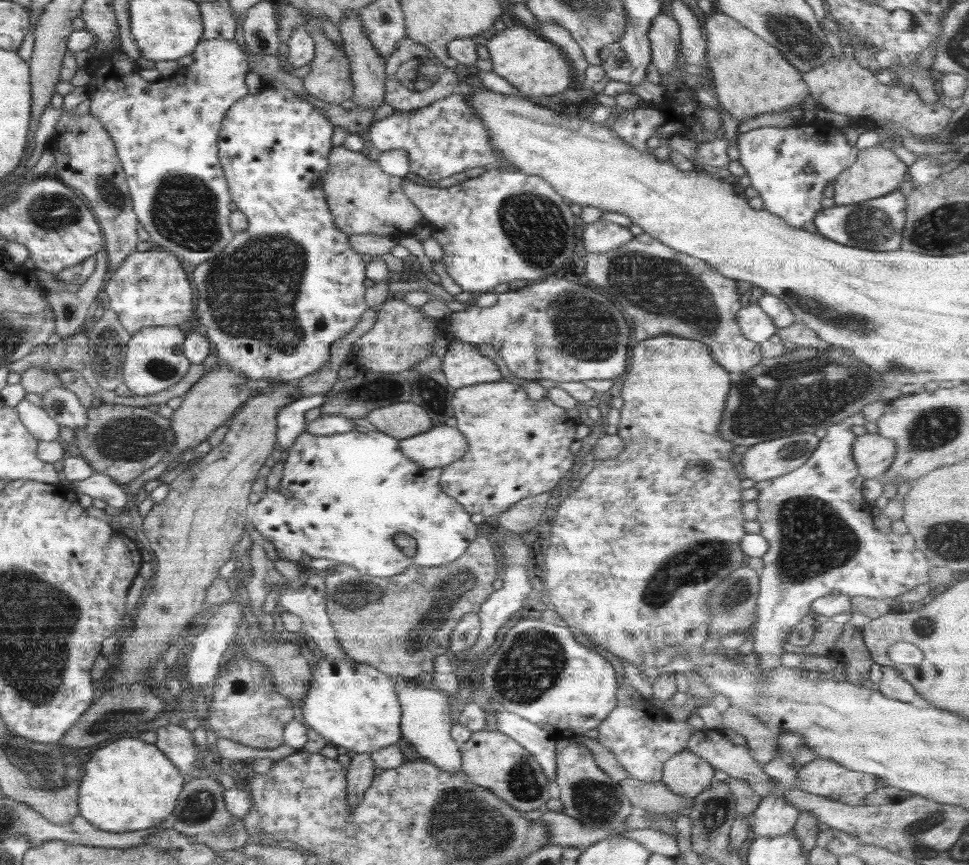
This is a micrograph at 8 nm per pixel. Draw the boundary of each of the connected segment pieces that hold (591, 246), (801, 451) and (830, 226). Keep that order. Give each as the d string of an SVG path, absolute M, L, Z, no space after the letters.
M601 219L587 224L582 237L583 246L588 254L603 254L635 238L629 228Z
M804 433L754 444L740 463L744 481L750 484L775 480L793 472L810 458L819 441L816 435Z
M900 190L862 204L836 205L817 212L814 224L818 234L834 243L876 252L900 250L906 225L907 196Z

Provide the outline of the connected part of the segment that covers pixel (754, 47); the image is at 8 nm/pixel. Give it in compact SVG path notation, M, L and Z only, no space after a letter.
M714 11L705 19L704 28L707 32L706 60L714 78L713 91L719 104L738 124L758 114L794 108L796 104L810 99L802 72L790 64L777 48L756 36L742 23L727 14Z

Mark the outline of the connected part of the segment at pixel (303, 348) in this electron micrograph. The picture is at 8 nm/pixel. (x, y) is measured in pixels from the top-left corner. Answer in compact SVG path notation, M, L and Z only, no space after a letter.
M276 84L276 87L272 88L261 87L258 92L254 92L254 95L248 93L234 103L222 119L218 136L218 159L228 181L231 202L236 203L238 211L247 217L249 226L242 233L237 233L223 252L211 260L206 260L194 270L192 280L198 289L198 308L196 308L197 315L193 318L206 327L207 340L212 347L216 348L220 362L228 363L234 369L244 373L251 382L259 385L276 380L280 382L300 380L304 376L320 371L330 359L331 345L349 334L367 309L364 298L367 288L363 286L367 264L363 256L350 247L349 236L334 225L334 218L327 206L322 186L322 178L328 170L328 156L333 149L332 134L334 134L334 124L328 121L328 117L324 116L320 109L281 84Z

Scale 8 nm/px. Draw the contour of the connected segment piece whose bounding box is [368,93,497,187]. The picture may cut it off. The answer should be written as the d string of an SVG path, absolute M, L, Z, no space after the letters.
M452 93L422 108L412 109L406 113L393 113L382 120L370 124L368 141L374 144L373 150L379 152L390 149L408 151L410 161L409 177L434 187L442 178L486 166L497 160L492 151L492 141L482 119L474 109L464 101L462 93Z

